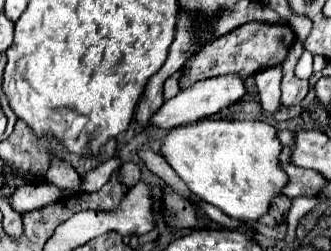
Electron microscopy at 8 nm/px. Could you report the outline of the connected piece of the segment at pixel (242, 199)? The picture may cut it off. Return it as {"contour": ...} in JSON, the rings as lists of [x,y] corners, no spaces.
{"contour":[[[209,119],[175,127],[165,137],[161,153],[187,187],[203,201],[219,207],[241,223],[257,223],[269,213],[273,199],[283,195],[281,189],[289,183],[279,161],[281,149],[277,129],[265,121]]]}

